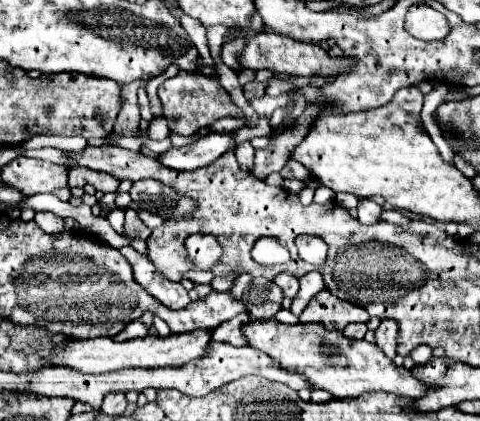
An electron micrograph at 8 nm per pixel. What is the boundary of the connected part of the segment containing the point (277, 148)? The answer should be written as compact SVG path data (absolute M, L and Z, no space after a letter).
M297 129L297 133L281 133L275 137L271 147L257 149L253 175L265 179L269 173L281 171L283 165L287 163L289 149L293 149L293 145L297 145L297 141L301 141L301 129Z

